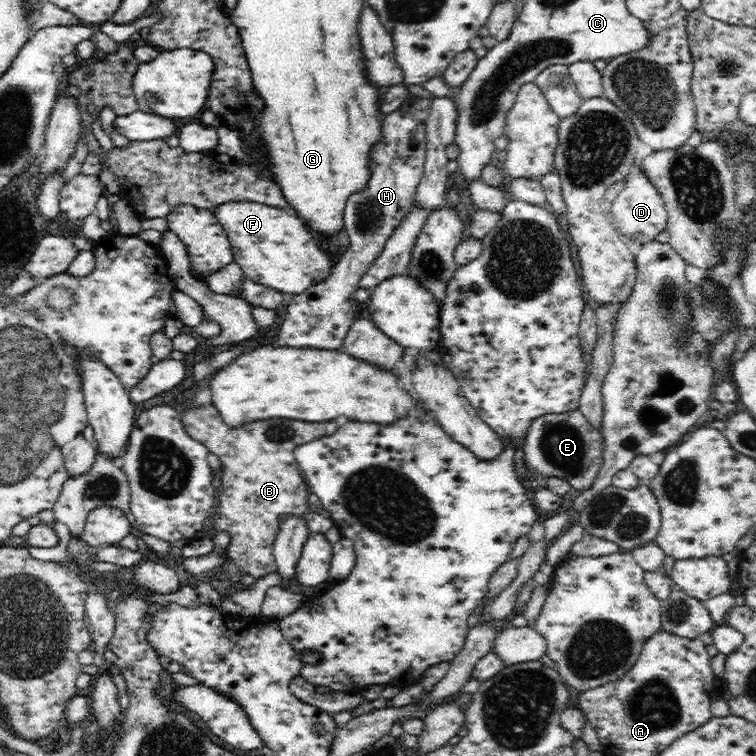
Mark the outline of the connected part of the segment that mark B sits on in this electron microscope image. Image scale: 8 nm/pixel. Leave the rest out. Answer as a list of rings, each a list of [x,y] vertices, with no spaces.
[[[212,404],[196,406],[192,410],[181,413],[181,421],[184,430],[194,440],[200,441],[210,454],[216,454],[221,460],[222,485],[218,490],[218,508],[216,516],[212,519],[212,528],[216,532],[229,532],[230,544],[227,549],[227,559],[222,564],[223,576],[230,582],[240,582],[242,575],[251,574],[252,578],[264,577],[277,570],[273,555],[274,542],[278,536],[279,521],[282,516],[305,516],[308,513],[309,488],[305,478],[294,458],[294,450],[306,442],[312,442],[320,436],[328,436],[336,432],[336,422],[300,422],[300,420],[288,420],[288,418],[272,418],[272,420],[256,420],[248,422],[240,428],[230,428],[220,418],[216,408]]]

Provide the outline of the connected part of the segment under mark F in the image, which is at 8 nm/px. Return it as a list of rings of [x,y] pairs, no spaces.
[[[236,200],[220,204],[214,215],[230,241],[233,262],[240,265],[248,279],[290,296],[332,275],[334,256],[322,248],[316,232],[296,214],[251,200]]]

